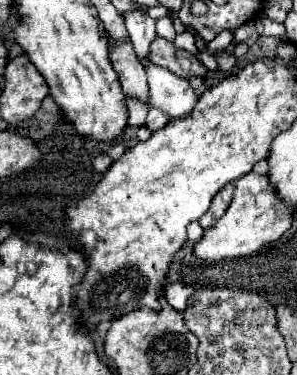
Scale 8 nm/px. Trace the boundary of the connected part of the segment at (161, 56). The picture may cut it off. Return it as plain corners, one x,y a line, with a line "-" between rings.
157,37
151,45
149,61
153,65
159,65
163,69
169,69
173,75
189,79
189,77
205,77
207,67
201,63
199,57
193,53
187,53
183,49
177,49
171,41

